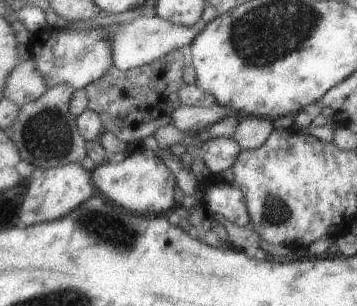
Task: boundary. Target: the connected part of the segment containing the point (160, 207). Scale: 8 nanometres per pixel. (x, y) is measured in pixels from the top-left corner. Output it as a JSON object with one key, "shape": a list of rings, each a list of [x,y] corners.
{"shape":[[[141,147],[129,150],[124,160],[106,161],[95,165],[92,172],[94,173],[94,186],[97,186],[99,194],[112,204],[121,206],[131,213],[160,215],[172,210],[175,206],[172,193],[175,176],[153,150]]]}

